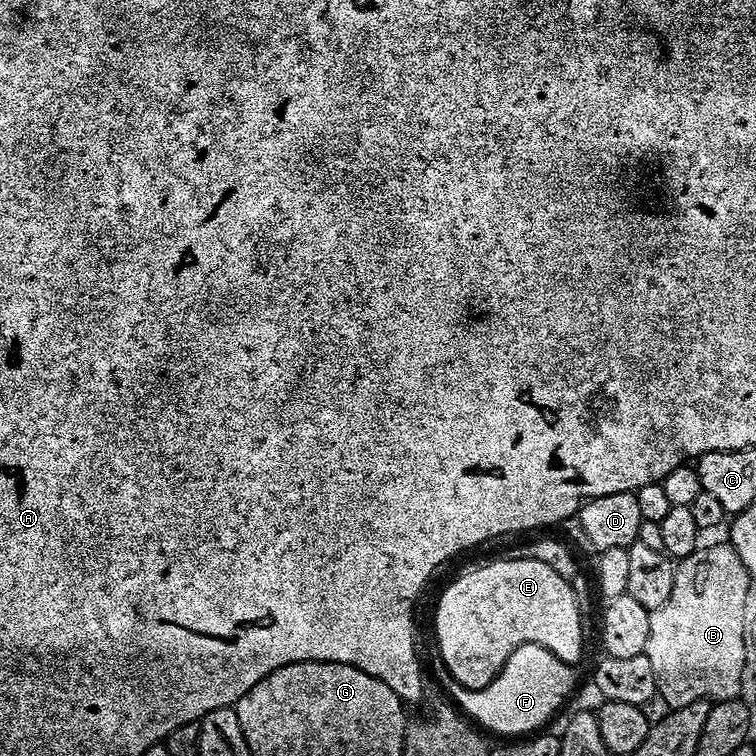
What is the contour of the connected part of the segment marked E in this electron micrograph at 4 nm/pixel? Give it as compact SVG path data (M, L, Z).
M497 558L493 564L484 564L481 568L472 568L469 572L464 572L453 584L448 584L444 588L444 593L440 596L440 601L436 604L436 644L440 647L439 659L443 661L450 675L464 688L482 689L495 679L504 664L510 658L512 652L518 650L526 643L536 643L538 646L545 647L546 650L553 652L562 662L573 666L579 665L580 655L584 652L584 632L580 629L580 604L576 601L576 592L572 589L573 585L567 580L563 580L550 566L545 566L542 562L533 560L506 560Z

